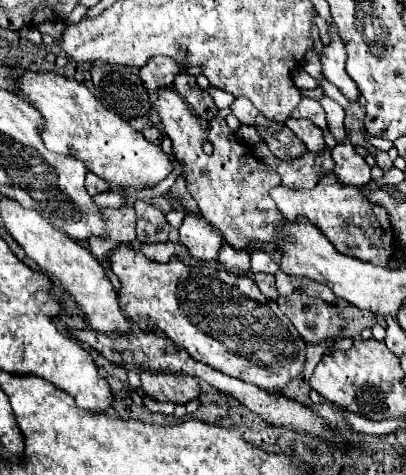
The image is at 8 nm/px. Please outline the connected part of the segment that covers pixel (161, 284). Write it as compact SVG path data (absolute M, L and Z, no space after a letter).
M122 244L110 254L110 268L122 282L122 292L118 300L122 312L140 330L152 330L166 334L176 348L188 350L188 354L224 374L250 382L258 388L276 392L286 388L286 384L304 372L306 362L306 342L290 320L282 314L274 300L268 300L248 276L234 276L226 270L216 270L212 266L184 266L180 258L172 258L166 264L148 260L142 252Z

